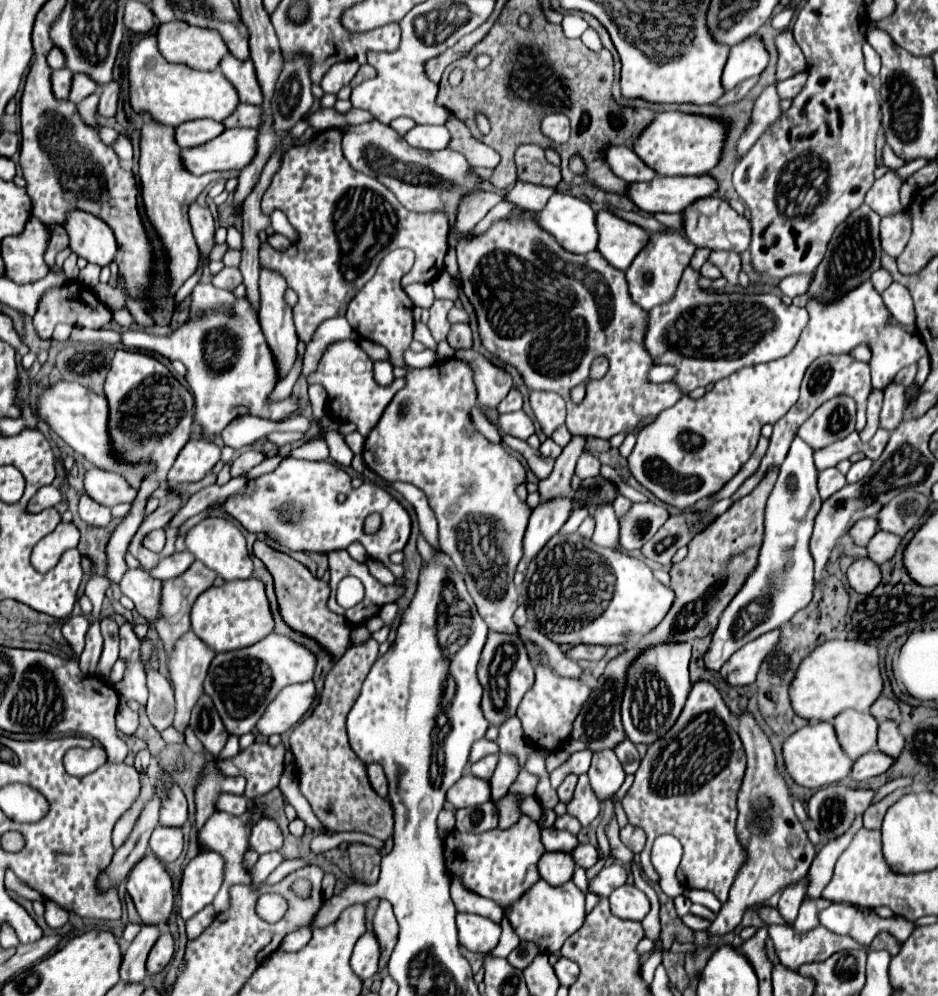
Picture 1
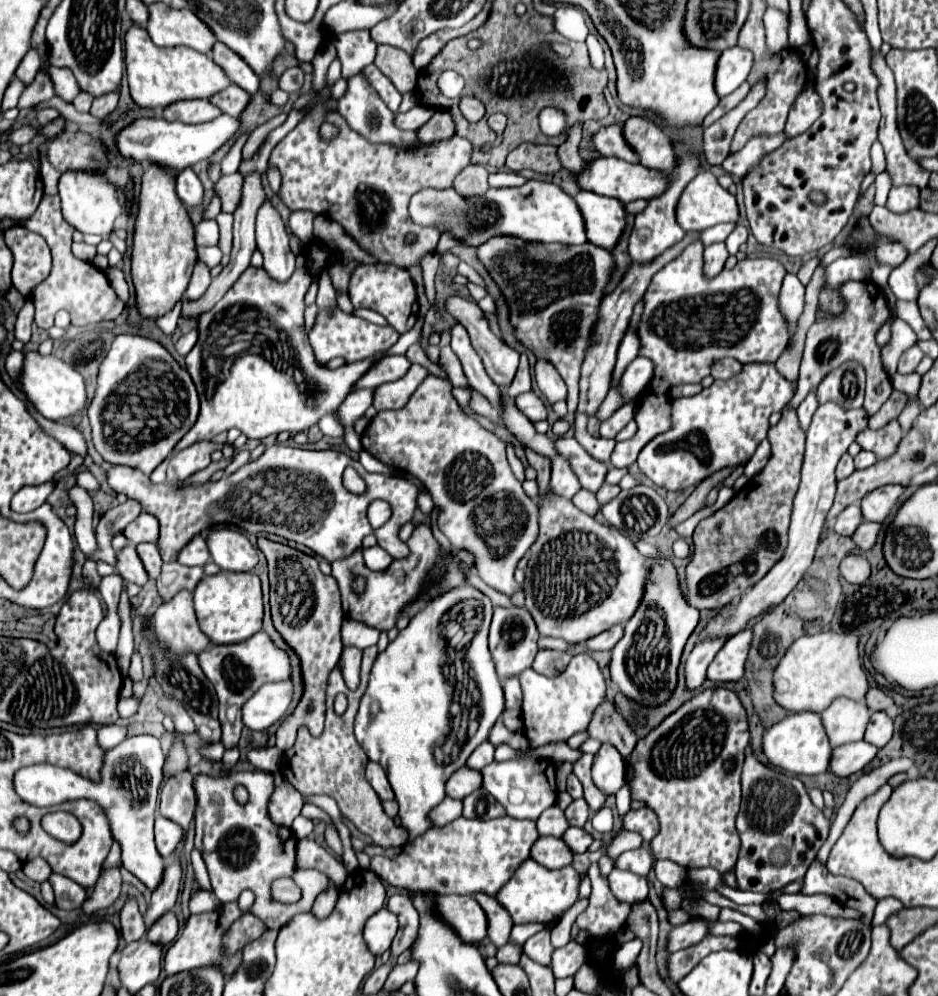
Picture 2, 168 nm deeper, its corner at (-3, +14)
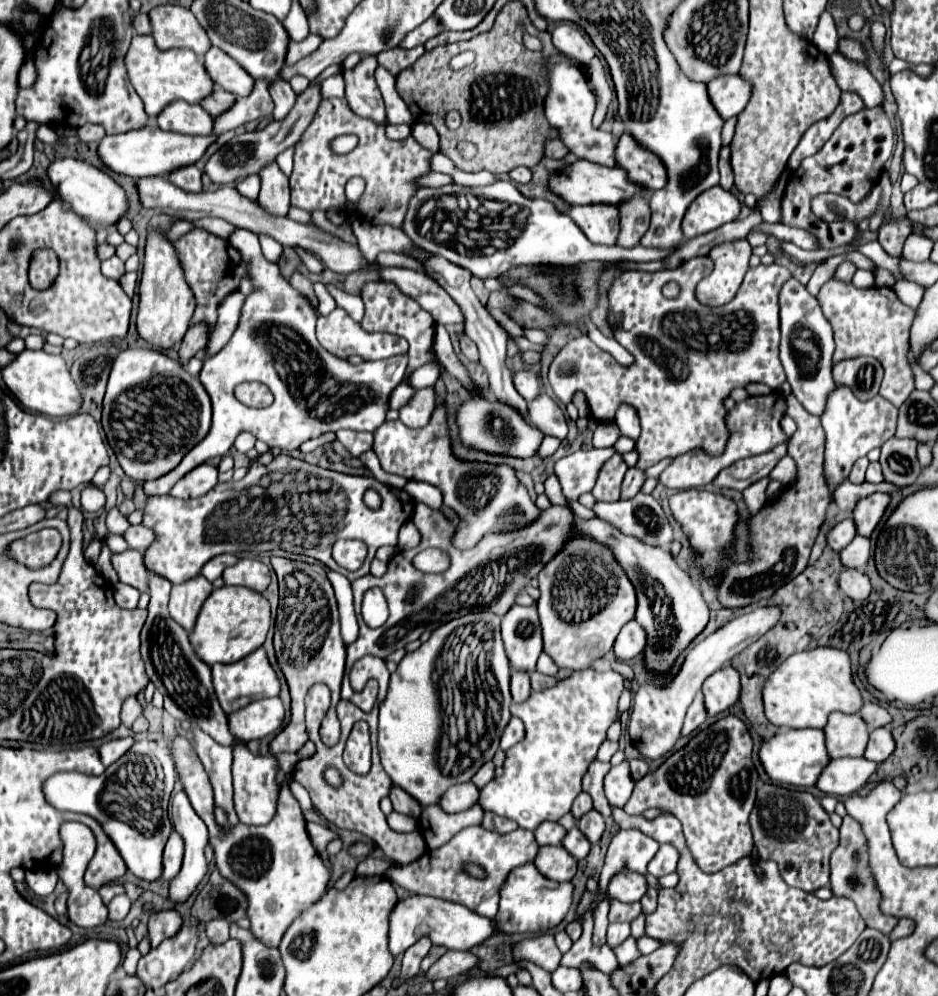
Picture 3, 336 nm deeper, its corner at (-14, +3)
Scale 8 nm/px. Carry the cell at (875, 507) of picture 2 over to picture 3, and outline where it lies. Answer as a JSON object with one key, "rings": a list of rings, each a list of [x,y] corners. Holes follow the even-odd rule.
{"rings":[[[872,493],[868,497],[864,497],[862,501],[858,501],[858,505],[854,507],[854,523],[856,523],[856,533],[862,537],[868,537],[874,527],[878,525],[878,521],[882,519],[886,507],[888,507],[890,495],[886,493]]]}

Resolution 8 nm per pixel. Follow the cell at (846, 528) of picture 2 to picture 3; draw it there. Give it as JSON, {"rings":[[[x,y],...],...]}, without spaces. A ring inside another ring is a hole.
{"rings":[[[842,519],[840,523],[836,523],[836,525],[828,531],[826,541],[828,541],[828,547],[830,547],[830,549],[842,551],[844,545],[850,543],[854,537],[856,537],[854,521],[852,521],[852,519]]]}

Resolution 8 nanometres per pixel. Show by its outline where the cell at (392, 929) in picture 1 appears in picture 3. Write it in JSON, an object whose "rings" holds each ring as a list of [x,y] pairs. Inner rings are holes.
{"rings":[[[422,937],[420,941],[416,941],[416,945],[412,945],[412,947],[404,953],[404,959],[402,959],[402,979],[410,979],[410,977],[418,975],[420,963],[422,963],[422,959],[428,955],[430,947],[432,947],[430,939]]]}

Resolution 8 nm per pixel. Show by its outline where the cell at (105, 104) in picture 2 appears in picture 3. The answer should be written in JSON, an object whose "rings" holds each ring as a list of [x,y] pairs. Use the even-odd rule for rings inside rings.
{"rings":[[[88,123],[88,125],[84,125],[84,127],[78,129],[78,139],[82,143],[92,143],[92,141],[98,143],[104,135],[106,135],[104,129],[100,125],[92,125],[92,123]]]}

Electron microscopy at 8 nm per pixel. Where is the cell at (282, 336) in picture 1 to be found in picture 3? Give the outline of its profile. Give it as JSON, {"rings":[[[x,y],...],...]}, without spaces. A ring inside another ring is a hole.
{"rings":[[[276,159],[264,165],[260,171],[260,205],[272,215],[286,215],[290,207],[290,189],[288,189],[288,177],[280,171]]]}

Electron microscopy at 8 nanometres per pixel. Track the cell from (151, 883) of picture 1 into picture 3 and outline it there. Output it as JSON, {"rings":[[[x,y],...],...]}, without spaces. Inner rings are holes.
{"rings":[[[138,737],[134,745],[102,775],[56,773],[44,785],[46,799],[62,811],[94,817],[110,837],[126,867],[144,881],[162,877],[162,851],[172,831],[168,799],[176,783],[174,761],[164,739]]]}

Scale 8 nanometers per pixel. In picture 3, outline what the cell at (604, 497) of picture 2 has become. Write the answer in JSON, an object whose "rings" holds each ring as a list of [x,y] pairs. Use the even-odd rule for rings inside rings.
{"rings":[[[630,467],[626,471],[626,477],[624,477],[624,483],[622,483],[622,499],[630,499],[634,497],[642,485],[646,481],[646,473],[644,469],[638,469],[638,467]]]}

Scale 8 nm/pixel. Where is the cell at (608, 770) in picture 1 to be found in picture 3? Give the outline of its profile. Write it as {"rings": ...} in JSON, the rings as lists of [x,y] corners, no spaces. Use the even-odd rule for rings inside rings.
{"rings":[[[624,761],[618,767],[612,767],[604,777],[604,793],[612,807],[626,805],[630,793],[634,789],[634,781],[630,777],[630,765]]]}

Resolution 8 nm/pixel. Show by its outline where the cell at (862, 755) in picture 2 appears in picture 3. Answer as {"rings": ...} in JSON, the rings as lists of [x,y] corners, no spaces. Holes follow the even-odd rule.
{"rings":[[[864,757],[830,759],[828,765],[822,769],[822,773],[816,781],[816,787],[826,795],[848,797],[868,783],[868,779],[876,771],[876,767],[878,767],[878,763],[866,761]]]}

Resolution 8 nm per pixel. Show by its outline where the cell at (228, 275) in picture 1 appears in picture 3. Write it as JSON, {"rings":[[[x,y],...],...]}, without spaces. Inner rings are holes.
{"rings":[[[196,325],[196,327],[190,327],[186,337],[182,339],[182,345],[178,349],[178,361],[180,365],[188,365],[188,361],[200,351],[206,347],[206,325]]]}

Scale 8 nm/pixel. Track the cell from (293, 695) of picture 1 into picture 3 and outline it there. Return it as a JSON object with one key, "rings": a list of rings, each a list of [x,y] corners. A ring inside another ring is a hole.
{"rings":[[[278,697],[252,701],[240,711],[228,715],[228,727],[234,739],[252,741],[266,735],[274,735],[282,729],[284,723],[284,705]]]}

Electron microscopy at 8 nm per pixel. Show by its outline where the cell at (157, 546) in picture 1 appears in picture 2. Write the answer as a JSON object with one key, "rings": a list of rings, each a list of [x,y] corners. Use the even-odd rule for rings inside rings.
{"rings":[[[143,512],[137,520],[133,520],[123,534],[129,538],[131,544],[141,544],[141,542],[157,542],[159,540],[159,520],[149,514]]]}

